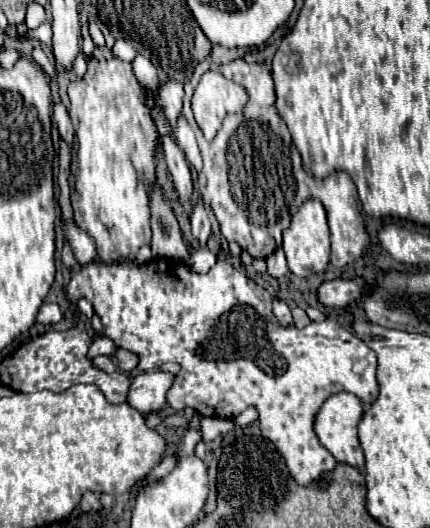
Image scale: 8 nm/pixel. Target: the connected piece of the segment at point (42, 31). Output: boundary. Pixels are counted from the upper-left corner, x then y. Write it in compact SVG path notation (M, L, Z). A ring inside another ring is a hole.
M44 23L36 29L29 29L25 35L17 35L19 41L36 39L42 41L48 47L52 47L52 27L50 23Z

